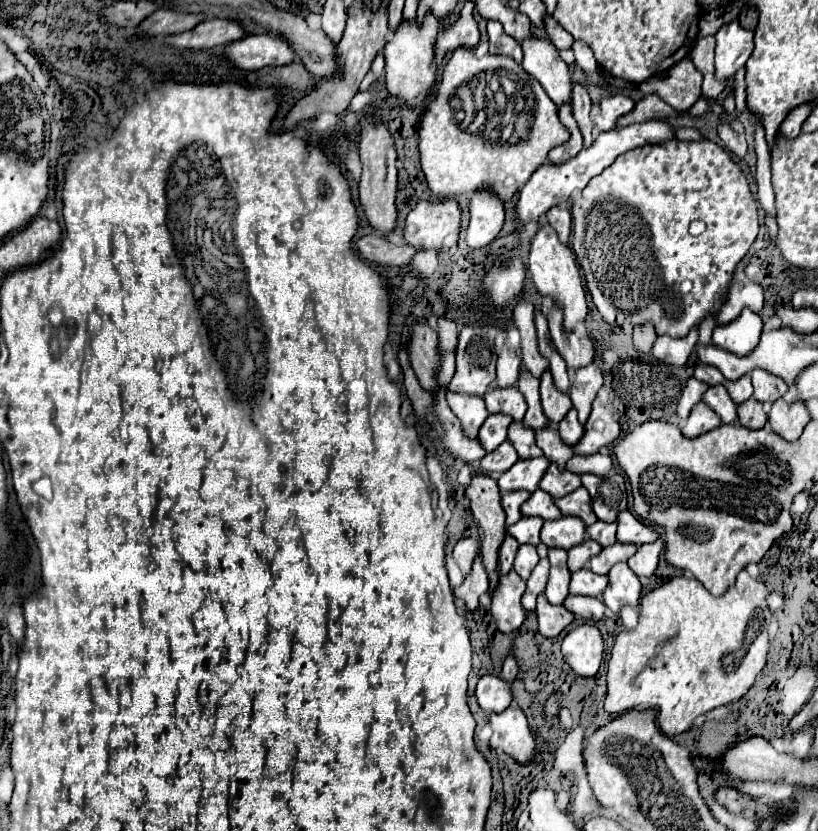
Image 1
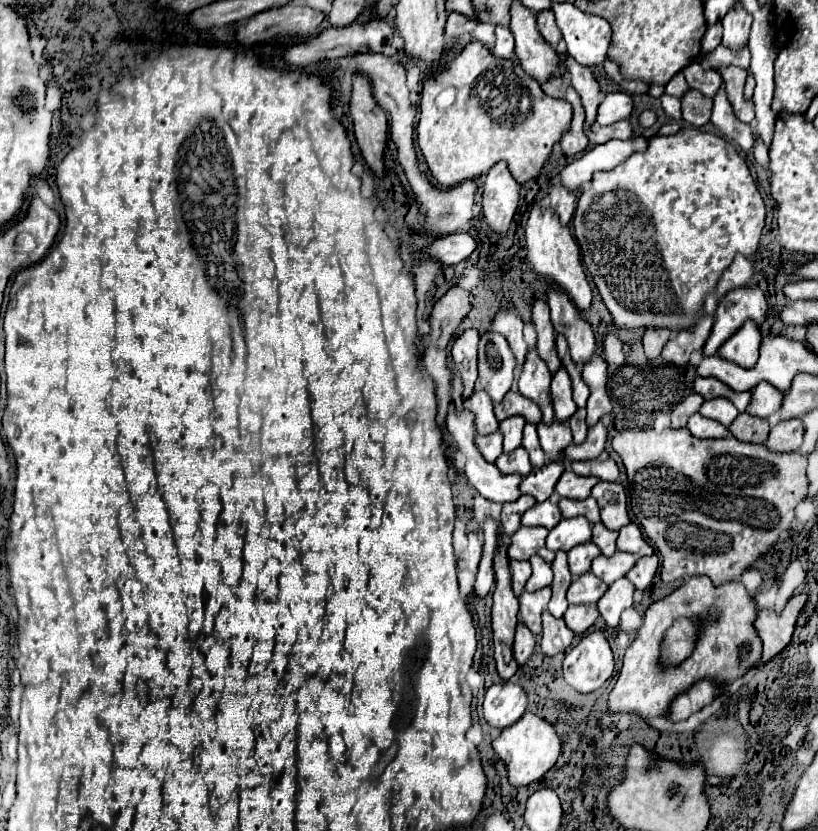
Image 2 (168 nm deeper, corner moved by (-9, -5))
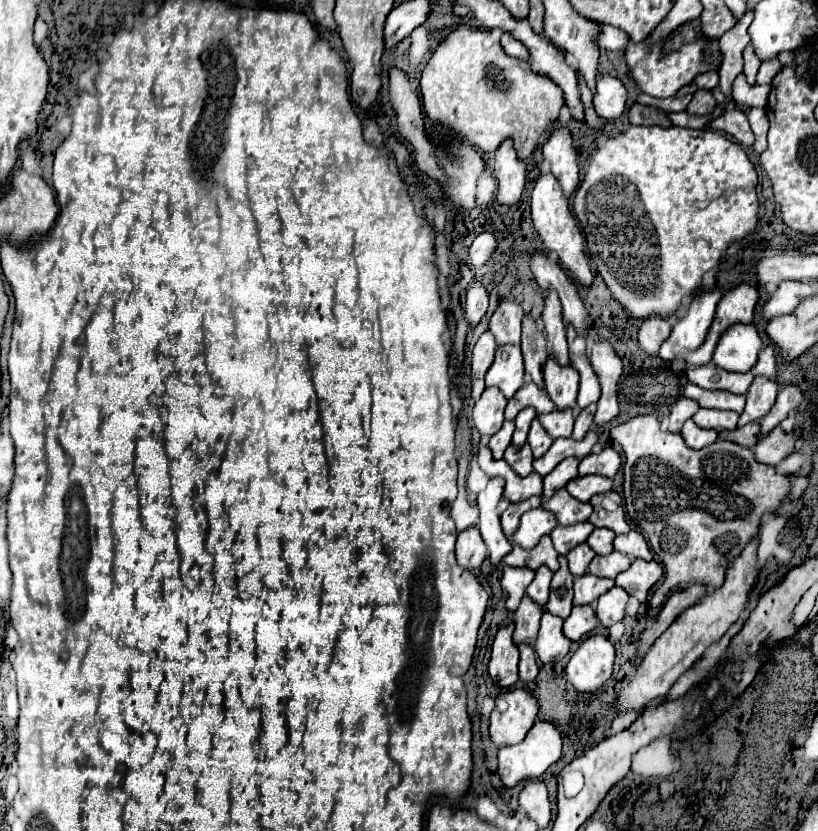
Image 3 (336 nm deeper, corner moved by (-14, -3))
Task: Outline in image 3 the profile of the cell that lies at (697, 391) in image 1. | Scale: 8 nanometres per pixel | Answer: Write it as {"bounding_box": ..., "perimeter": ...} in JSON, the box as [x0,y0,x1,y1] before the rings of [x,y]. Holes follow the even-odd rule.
{"bounding_box":[669,397,699,433],"perimeter":[[[687,397],[679,399],[679,401],[673,405],[671,415],[669,415],[669,431],[677,433],[677,431],[683,427],[683,423],[697,413],[697,409],[699,409],[699,403],[697,403],[697,401],[691,401],[691,399],[687,399]]]}

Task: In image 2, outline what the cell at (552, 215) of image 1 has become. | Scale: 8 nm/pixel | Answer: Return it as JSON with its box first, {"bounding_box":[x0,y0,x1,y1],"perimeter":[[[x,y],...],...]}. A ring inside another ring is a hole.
{"bounding_box":[548,183,576,225],"perimeter":[[[548,183],[548,197],[550,197],[550,207],[560,215],[562,225],[570,225],[572,221],[572,213],[574,213],[574,203],[576,203],[576,195],[556,183]]]}

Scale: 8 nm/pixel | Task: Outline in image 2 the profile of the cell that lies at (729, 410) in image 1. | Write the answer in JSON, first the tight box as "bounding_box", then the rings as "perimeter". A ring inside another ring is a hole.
{"bounding_box":[698,399,738,427],"perimeter":[[[726,399],[704,401],[702,407],[698,409],[698,413],[702,417],[706,417],[706,419],[714,419],[714,421],[722,423],[724,427],[728,427],[736,419],[736,415],[738,415],[738,411],[734,411],[734,405],[730,401],[726,401]]]}

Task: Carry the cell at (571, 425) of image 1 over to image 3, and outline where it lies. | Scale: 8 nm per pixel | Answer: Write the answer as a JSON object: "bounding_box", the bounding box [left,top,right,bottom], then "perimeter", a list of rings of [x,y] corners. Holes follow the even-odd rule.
{"bounding_box":[573,405,595,439],"perimeter":[[[589,405],[585,409],[581,409],[577,413],[577,419],[575,419],[575,429],[573,429],[573,439],[583,439],[585,433],[589,431],[591,423],[593,423],[593,413],[595,413],[595,405]]]}

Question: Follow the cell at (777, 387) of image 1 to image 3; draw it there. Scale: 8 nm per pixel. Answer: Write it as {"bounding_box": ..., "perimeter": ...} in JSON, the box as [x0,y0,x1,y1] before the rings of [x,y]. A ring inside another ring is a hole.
{"bounding_box":[739,377,779,425],"perimeter":[[[755,377],[755,381],[751,383],[747,391],[747,405],[745,405],[743,415],[739,417],[739,425],[763,419],[771,411],[771,405],[775,403],[777,389],[779,387],[775,381],[767,377]]]}

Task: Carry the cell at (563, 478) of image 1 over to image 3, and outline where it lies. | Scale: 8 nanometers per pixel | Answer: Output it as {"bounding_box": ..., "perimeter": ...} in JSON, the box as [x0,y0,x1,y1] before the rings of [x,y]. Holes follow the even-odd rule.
{"bounding_box":[567,475,613,501],"perimeter":[[[587,475],[587,477],[575,477],[567,483],[567,491],[579,499],[579,501],[589,501],[597,493],[605,493],[613,487],[613,481],[601,475]]]}

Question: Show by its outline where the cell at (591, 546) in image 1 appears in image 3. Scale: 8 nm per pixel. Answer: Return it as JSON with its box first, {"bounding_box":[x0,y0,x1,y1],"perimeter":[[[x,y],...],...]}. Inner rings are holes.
{"bounding_box":[567,543,595,577],"perimeter":[[[581,543],[579,547],[571,549],[567,553],[567,559],[569,559],[569,571],[573,577],[579,577],[583,573],[587,573],[587,567],[591,563],[591,559],[595,557],[595,551],[587,545],[587,543]]]}

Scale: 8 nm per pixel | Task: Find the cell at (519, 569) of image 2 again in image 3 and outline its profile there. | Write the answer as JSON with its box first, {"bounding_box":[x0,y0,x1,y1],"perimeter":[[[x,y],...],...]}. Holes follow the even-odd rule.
{"bounding_box":[501,565,535,611],"perimeter":[[[503,565],[501,587],[503,587],[503,593],[507,597],[509,611],[515,611],[519,607],[519,601],[523,599],[527,585],[533,581],[533,575],[535,575],[533,569],[515,569],[515,567]]]}

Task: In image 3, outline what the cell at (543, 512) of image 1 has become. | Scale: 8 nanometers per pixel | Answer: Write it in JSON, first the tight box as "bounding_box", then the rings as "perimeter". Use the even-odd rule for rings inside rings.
{"bounding_box":[515,507,557,549],"perimeter":[[[537,507],[531,509],[527,513],[523,513],[521,517],[521,525],[515,531],[515,543],[521,545],[523,549],[531,549],[539,543],[539,539],[547,533],[551,533],[551,529],[557,527],[557,517],[555,513]]]}

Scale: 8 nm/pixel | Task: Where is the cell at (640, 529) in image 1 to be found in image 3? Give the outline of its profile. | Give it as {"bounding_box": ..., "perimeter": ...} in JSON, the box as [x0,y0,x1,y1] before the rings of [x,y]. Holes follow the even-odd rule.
{"bounding_box":[615,531,653,561],"perimeter":[[[629,531],[627,535],[617,535],[615,537],[615,551],[629,555],[631,559],[645,559],[651,561],[653,553],[643,537],[643,533],[639,531]]]}

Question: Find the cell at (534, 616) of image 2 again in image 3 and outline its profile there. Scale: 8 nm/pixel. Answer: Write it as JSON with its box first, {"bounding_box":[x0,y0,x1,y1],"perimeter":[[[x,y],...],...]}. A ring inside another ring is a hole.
{"bounding_box":[513,597,545,643],"perimeter":[[[523,597],[519,609],[513,613],[513,621],[515,621],[515,633],[513,633],[513,641],[521,643],[533,643],[537,633],[539,633],[539,621],[543,615],[545,607],[543,605],[535,605],[535,601],[531,601],[531,597]]]}

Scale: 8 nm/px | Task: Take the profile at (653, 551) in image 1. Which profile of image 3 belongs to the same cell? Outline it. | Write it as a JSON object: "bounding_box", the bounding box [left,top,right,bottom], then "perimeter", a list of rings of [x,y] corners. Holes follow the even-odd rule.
{"bounding_box":[615,559,663,603],"perimeter":[[[635,559],[627,571],[617,575],[615,583],[619,587],[623,587],[629,595],[633,595],[641,603],[645,603],[651,587],[661,579],[661,575],[663,575],[663,567],[661,567],[659,561],[655,561],[655,559],[653,561]]]}

